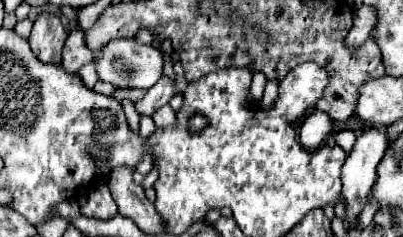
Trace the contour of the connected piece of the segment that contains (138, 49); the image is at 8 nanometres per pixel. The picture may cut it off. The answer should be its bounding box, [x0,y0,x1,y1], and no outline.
[95,38,163,90]

